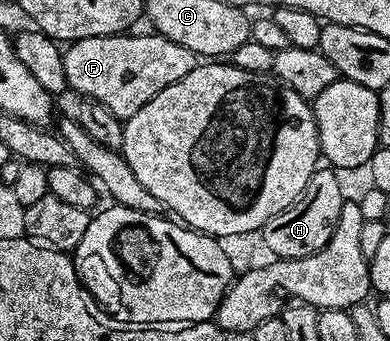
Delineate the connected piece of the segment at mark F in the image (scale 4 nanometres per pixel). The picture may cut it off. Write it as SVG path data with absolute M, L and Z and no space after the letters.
M136 34L82 38L71 41L63 49L69 89L102 102L110 114L123 121L138 114L154 94L178 82L178 78L186 78L198 63L197 56L186 50L186 46L178 46L178 42L170 42L164 36L132 35Z

